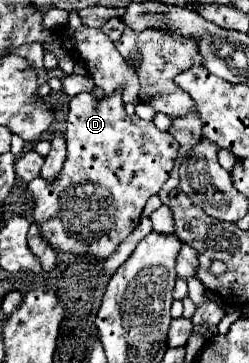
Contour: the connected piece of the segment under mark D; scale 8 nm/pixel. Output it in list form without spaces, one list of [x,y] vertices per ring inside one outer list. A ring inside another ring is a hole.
[[[121,90],[107,98],[97,100],[89,92],[81,92],[71,98],[67,114],[67,160],[55,182],[47,182],[41,176],[27,184],[29,194],[35,200],[33,218],[43,232],[43,238],[59,252],[91,254],[95,258],[109,258],[117,246],[137,228],[141,212],[149,196],[157,194],[167,182],[175,164],[179,144],[169,132],[159,130],[153,122],[137,116],[127,116],[123,108]]]

